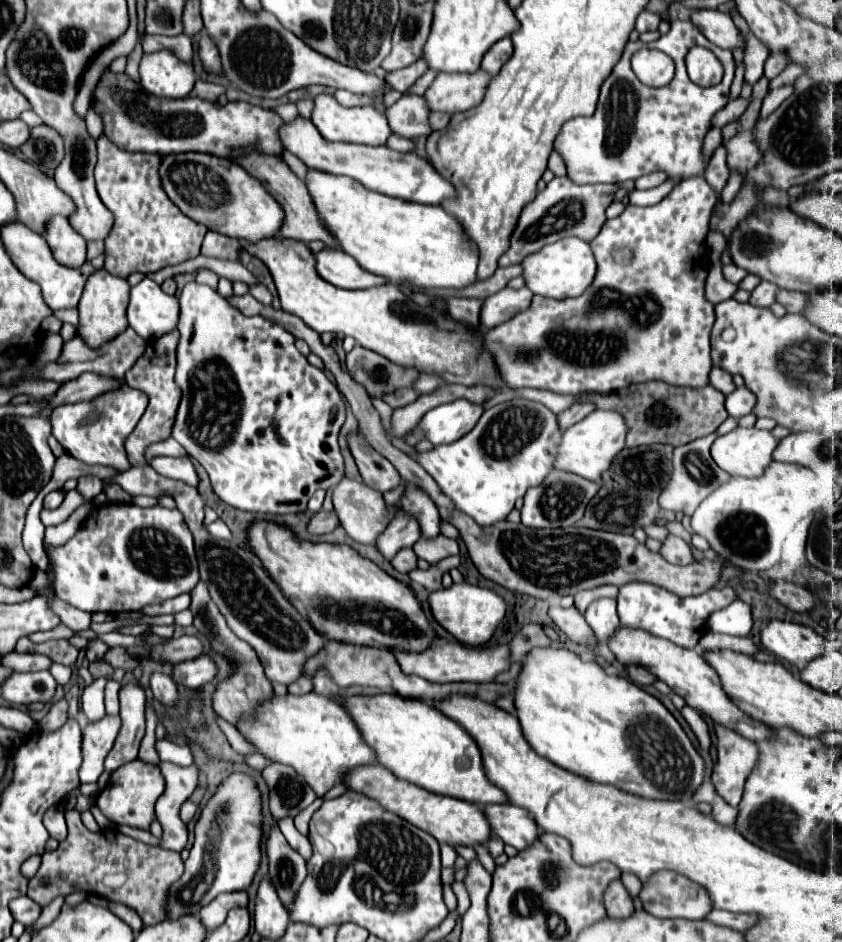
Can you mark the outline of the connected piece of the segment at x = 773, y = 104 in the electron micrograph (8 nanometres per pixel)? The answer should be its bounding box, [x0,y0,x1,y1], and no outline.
[760,86,794,118]

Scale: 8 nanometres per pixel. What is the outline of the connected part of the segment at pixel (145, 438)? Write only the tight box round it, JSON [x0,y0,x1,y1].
[126,330,182,466]

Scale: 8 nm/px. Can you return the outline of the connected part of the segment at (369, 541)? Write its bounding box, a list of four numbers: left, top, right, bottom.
[332,478,388,546]

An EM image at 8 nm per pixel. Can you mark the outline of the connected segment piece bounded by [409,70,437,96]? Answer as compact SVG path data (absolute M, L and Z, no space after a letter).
M429 70L427 71L423 76L421 76L410 88L409 92L411 94L416 94L419 96L423 96L424 92L427 90L427 88L430 86L430 84L433 82L435 77L437 76L437 73Z

